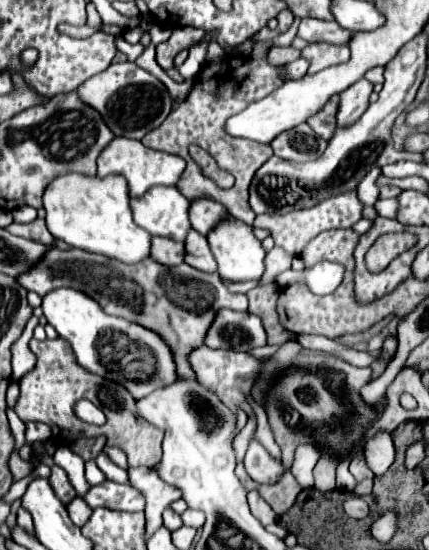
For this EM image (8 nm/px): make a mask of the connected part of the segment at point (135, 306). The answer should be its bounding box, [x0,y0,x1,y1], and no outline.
[17,245,247,377]

